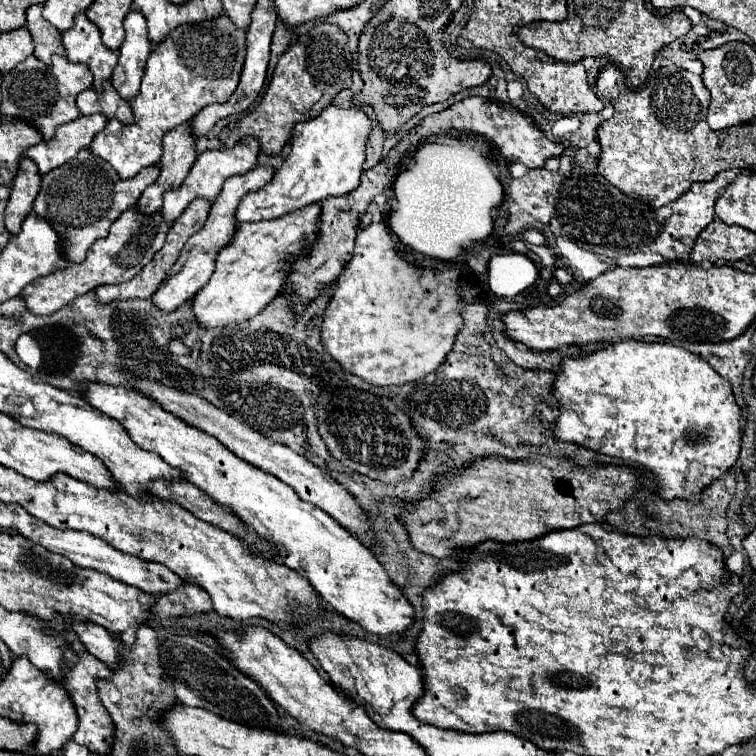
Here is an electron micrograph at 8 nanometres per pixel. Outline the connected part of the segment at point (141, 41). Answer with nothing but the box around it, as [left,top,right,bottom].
[110,10,152,100]

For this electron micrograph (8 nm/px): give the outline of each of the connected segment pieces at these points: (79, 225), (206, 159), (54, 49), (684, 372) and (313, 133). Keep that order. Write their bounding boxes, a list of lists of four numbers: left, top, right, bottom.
[[34,148,158,262],[162,138,260,224],[26,4,64,64],[554,340,740,498],[236,106,372,222]]

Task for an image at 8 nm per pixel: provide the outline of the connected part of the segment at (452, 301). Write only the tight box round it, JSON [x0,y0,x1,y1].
[322,222,462,386]

